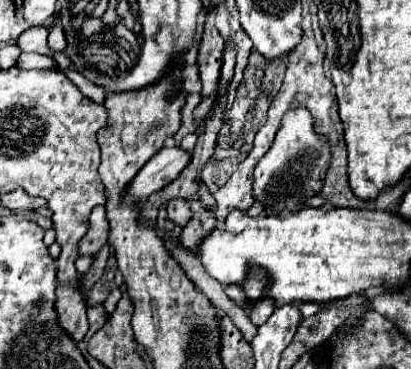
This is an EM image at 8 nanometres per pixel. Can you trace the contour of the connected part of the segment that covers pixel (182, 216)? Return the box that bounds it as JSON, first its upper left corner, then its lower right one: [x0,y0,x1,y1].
[167,199,193,227]

